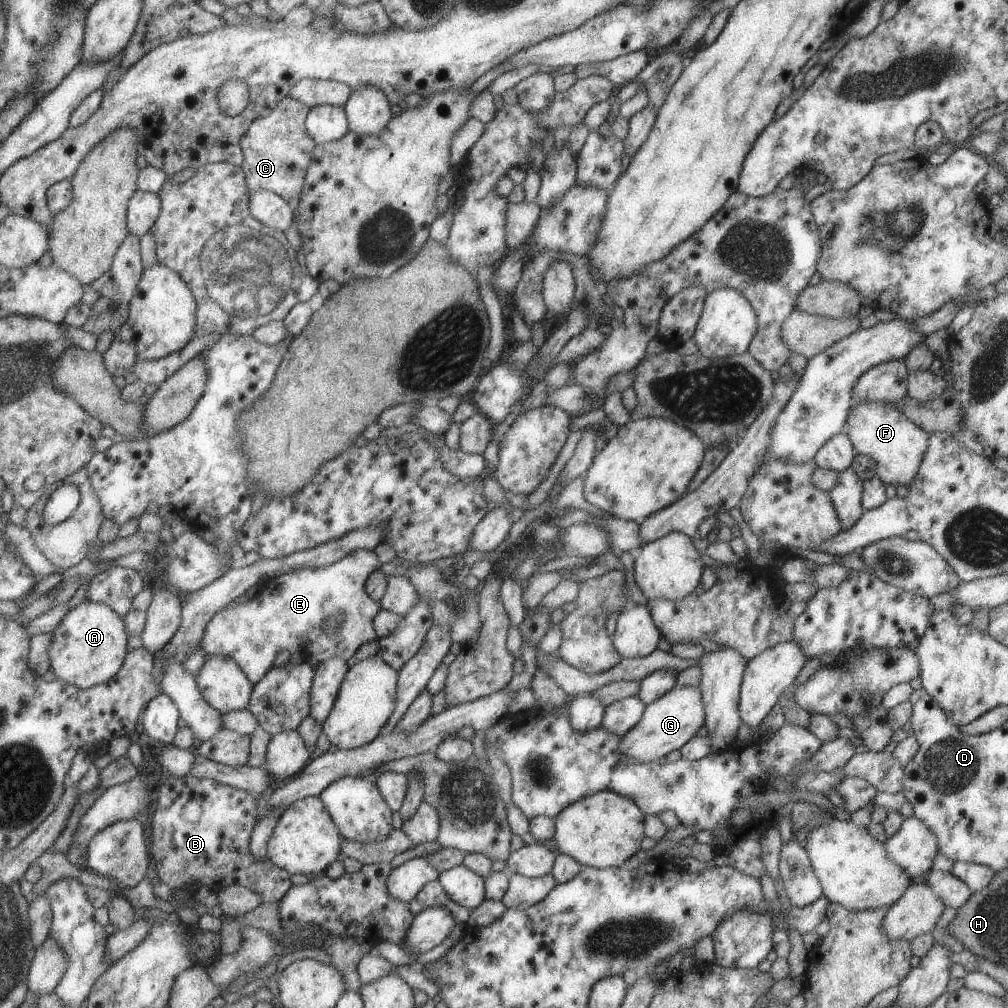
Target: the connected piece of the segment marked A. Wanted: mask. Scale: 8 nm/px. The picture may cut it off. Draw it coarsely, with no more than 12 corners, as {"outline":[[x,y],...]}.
{"outline":[[84,600],[52,632],[49,670],[90,689],[124,667],[130,634]]}

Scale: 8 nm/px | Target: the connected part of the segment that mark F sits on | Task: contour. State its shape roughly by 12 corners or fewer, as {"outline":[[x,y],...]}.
{"outline":[[853,404],[845,434],[883,484],[907,487],[929,434],[892,404]]}

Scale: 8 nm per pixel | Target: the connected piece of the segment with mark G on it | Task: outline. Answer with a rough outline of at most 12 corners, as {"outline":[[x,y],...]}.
{"outline":[[675,685],[644,706],[618,742],[647,764],[683,746],[703,724],[697,687]]}

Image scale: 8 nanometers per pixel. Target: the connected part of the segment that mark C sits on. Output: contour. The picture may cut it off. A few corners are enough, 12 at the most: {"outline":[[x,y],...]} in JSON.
{"outline":[[283,97],[239,139],[248,190],[297,206],[316,145]]}

